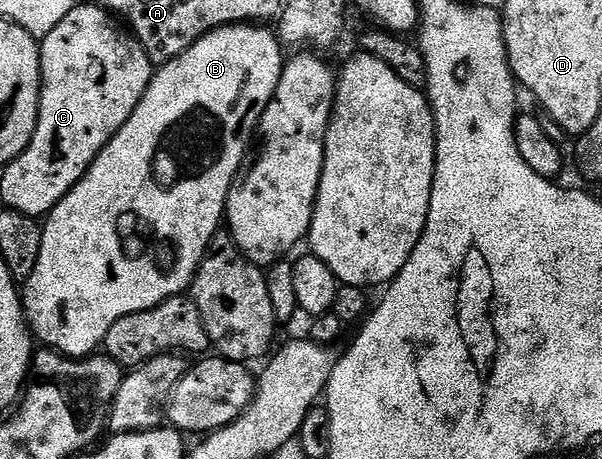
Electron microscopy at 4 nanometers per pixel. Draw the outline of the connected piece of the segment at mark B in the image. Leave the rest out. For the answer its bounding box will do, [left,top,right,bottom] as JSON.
[23,22,287,358]

